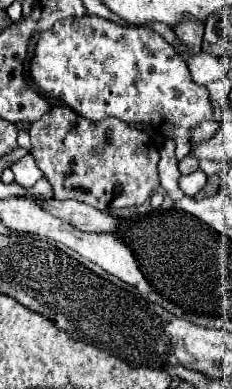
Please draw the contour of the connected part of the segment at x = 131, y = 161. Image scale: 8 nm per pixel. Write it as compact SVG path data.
M55 106L49 114L31 124L29 134L33 144L31 154L37 162L37 168L43 172L43 178L51 184L53 198L57 200L77 198L101 210L117 210L143 204L147 198L151 198L155 188L159 188L159 148L151 142L145 130L125 124L123 120L109 118L93 122L85 120L83 116L75 116L75 112L69 112L65 106Z

